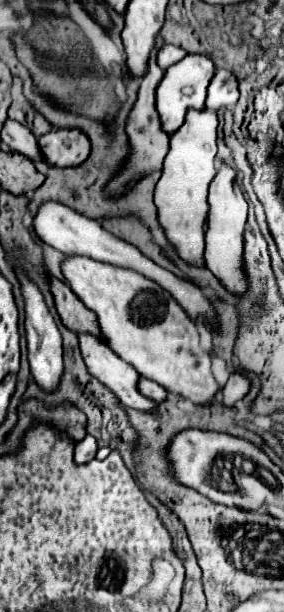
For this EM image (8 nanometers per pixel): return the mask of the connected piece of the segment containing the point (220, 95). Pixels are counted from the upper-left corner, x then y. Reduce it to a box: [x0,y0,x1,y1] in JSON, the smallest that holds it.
[207,70,239,110]

